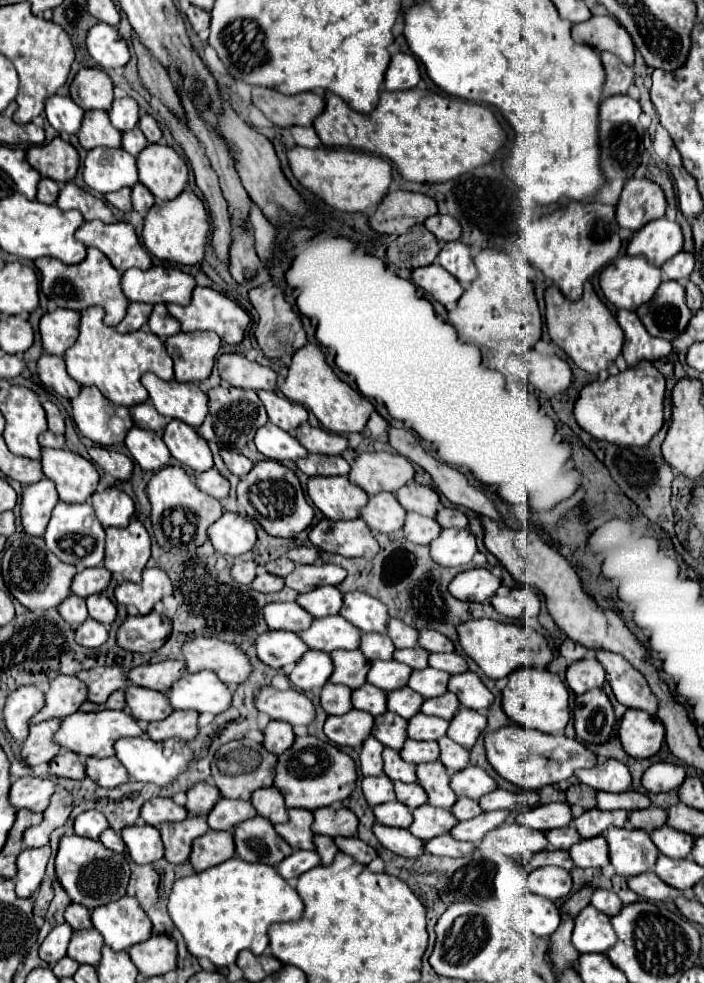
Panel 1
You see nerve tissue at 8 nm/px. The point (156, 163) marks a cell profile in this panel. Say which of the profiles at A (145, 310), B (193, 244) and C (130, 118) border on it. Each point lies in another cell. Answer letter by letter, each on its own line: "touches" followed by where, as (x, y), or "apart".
A: apart
B: touches (172, 199)
C: apart

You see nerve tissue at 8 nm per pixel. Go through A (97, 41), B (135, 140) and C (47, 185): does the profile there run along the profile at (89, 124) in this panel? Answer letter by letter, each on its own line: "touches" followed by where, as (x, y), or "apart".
A: apart
B: touches (121, 139)
C: apart

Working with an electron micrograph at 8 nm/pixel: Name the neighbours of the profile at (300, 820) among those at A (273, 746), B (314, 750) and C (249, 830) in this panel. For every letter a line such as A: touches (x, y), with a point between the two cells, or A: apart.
A: apart
B: touches (301, 808)
C: touches (283, 838)

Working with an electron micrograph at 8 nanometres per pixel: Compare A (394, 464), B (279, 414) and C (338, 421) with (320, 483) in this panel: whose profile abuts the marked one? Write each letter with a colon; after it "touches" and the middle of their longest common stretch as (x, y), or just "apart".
A: touches (358, 485)
B: apart
C: apart

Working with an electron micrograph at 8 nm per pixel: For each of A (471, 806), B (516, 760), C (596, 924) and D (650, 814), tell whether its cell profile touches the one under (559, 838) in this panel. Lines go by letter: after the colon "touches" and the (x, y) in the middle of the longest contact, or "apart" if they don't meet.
A: apart
B: apart
C: apart
D: apart

